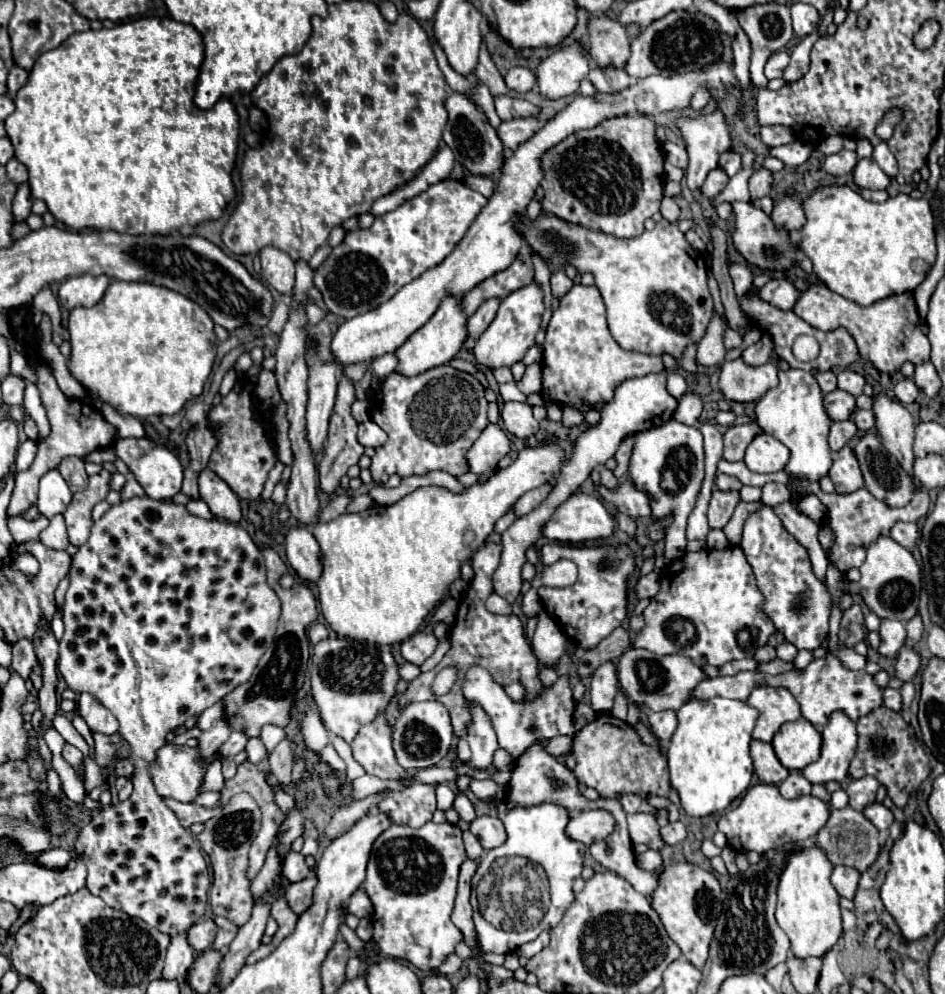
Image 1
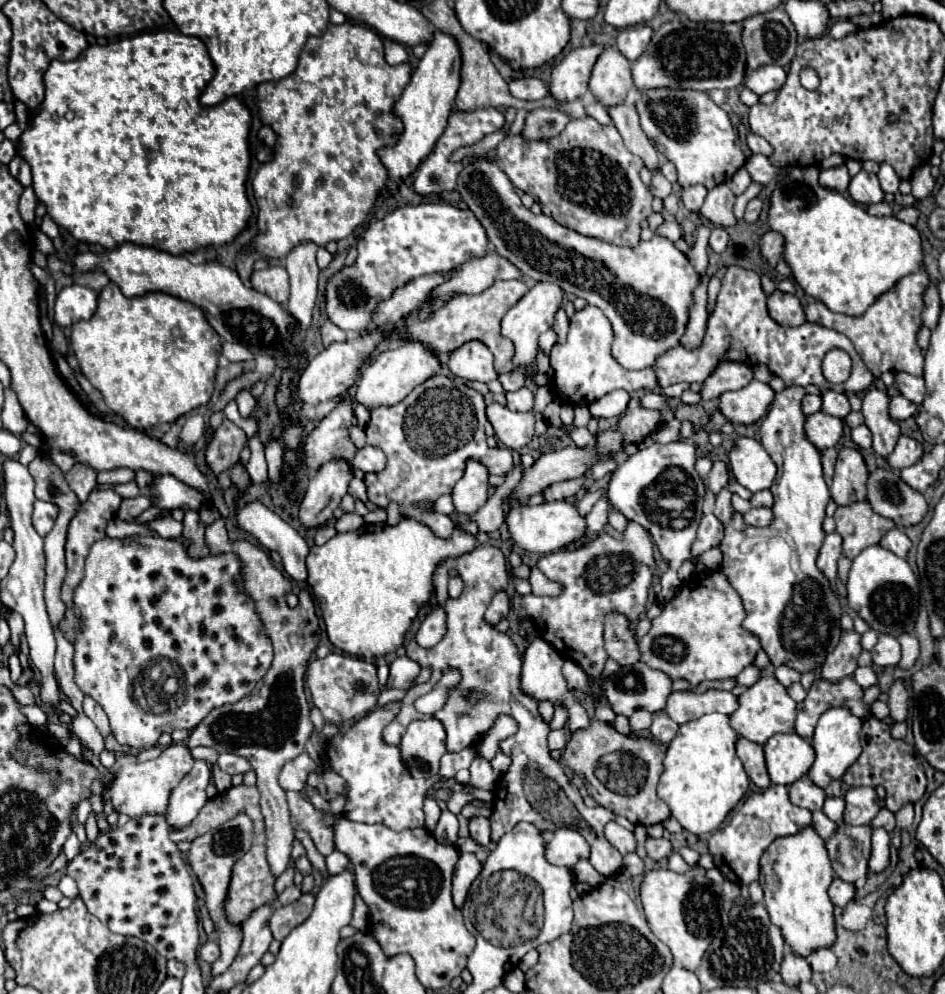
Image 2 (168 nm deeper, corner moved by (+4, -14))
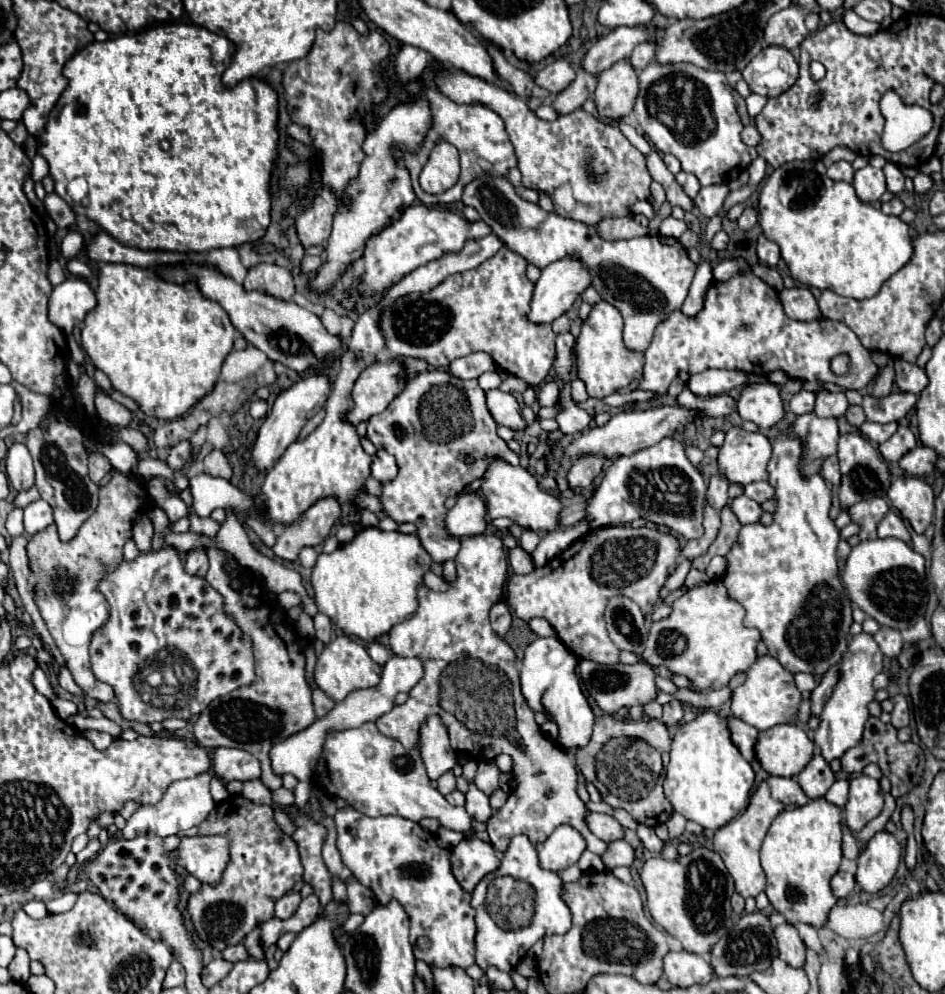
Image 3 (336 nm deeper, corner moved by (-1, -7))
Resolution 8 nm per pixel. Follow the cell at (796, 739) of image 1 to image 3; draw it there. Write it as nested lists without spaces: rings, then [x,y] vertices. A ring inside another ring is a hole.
[[[782,723],[758,733],[754,753],[760,767],[770,775],[792,777],[798,775],[812,759],[814,743],[802,727]]]

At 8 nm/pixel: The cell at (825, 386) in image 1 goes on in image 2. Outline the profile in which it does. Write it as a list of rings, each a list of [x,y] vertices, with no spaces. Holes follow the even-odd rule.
[[[807,394],[803,398],[803,412],[807,416],[811,416],[811,414],[815,414],[819,410],[821,410],[821,396],[819,394]]]

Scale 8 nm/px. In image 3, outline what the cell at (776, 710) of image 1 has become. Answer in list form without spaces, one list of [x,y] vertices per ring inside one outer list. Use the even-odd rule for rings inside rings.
[[[762,655],[746,671],[746,683],[734,689],[732,693],[732,715],[744,723],[756,727],[758,731],[770,729],[780,723],[796,723],[796,713],[800,707],[802,695],[794,685],[794,675],[786,671],[778,659]]]

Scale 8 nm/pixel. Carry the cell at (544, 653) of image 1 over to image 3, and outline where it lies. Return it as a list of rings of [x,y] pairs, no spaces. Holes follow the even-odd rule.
[[[548,637],[536,639],[524,651],[520,683],[522,695],[532,711],[544,711],[558,725],[558,743],[564,749],[580,749],[590,743],[590,733],[594,725],[594,713],[580,691],[580,683],[576,677],[578,659],[562,645],[562,641]]]

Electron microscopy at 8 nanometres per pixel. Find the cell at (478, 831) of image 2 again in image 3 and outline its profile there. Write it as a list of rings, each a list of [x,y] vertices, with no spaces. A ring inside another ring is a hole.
[[[474,783],[470,785],[470,789],[466,791],[466,803],[464,803],[466,811],[476,819],[476,821],[488,821],[492,815],[490,803],[488,803],[488,795],[484,795]]]

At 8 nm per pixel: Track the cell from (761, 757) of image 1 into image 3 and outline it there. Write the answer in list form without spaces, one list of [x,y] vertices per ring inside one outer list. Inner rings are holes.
[[[726,717],[726,725],[730,729],[730,739],[738,747],[742,757],[746,761],[756,759],[754,757],[754,745],[758,739],[758,729],[754,729],[752,725],[746,725],[744,721],[738,721],[736,717]]]

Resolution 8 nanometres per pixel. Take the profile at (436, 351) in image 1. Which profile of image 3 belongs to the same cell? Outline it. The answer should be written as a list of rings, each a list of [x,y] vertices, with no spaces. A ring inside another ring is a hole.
[[[396,359],[366,367],[352,387],[352,407],[344,415],[344,421],[356,427],[358,423],[368,421],[372,415],[382,413],[406,385],[398,377],[400,371],[402,365]]]

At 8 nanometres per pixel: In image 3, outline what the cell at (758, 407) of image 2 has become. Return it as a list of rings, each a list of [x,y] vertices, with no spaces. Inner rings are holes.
[[[770,383],[746,385],[738,399],[738,413],[744,421],[752,421],[760,429],[776,427],[784,417],[778,387]]]

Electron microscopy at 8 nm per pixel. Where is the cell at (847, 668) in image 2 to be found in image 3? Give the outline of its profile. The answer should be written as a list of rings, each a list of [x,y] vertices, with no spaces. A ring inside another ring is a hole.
[[[832,667],[832,669],[824,675],[822,683],[812,691],[812,697],[810,697],[810,703],[812,703],[812,717],[810,717],[810,721],[808,721],[808,729],[814,731],[814,729],[818,727],[820,711],[822,711],[824,703],[828,701],[828,697],[832,695],[832,689],[834,689],[836,681],[838,681],[838,667]]]

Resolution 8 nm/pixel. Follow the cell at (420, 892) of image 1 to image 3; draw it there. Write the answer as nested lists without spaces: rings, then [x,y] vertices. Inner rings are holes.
[[[352,807],[338,809],[334,815],[336,823],[336,845],[342,855],[344,865],[354,873],[354,877],[372,893],[376,895],[378,903],[386,905],[390,899],[398,899],[400,905],[406,909],[410,917],[410,943],[414,945],[414,955],[416,959],[426,961],[428,965],[436,967],[470,967],[474,963],[474,937],[476,937],[476,923],[474,923],[474,909],[470,907],[472,895],[466,893],[456,877],[452,875],[450,867],[450,851],[438,847],[436,839],[432,833],[424,831],[418,823],[396,817],[396,815],[386,815],[386,817],[366,817],[364,813],[358,813]],[[420,937],[428,939],[428,949],[420,949],[416,941]]]

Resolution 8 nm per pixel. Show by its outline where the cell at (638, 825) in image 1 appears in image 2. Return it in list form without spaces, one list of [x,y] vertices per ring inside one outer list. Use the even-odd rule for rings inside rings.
[[[609,822],[605,826],[605,836],[607,840],[621,852],[621,854],[631,854],[637,848],[637,838],[635,832],[619,826],[617,822]]]

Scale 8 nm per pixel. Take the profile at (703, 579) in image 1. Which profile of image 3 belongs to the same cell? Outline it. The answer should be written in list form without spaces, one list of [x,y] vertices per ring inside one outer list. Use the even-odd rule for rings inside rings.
[[[714,579],[702,587],[690,589],[686,595],[678,597],[674,601],[674,611],[670,617],[656,621],[650,627],[650,635],[646,641],[644,659],[650,665],[662,665],[670,673],[678,673],[688,677],[692,691],[696,693],[710,693],[716,689],[722,689],[728,685],[728,681],[736,675],[746,671],[756,661],[756,645],[760,641],[760,633],[756,629],[748,629],[742,625],[744,609],[738,601],[730,599],[726,593],[726,587],[720,579]]]

